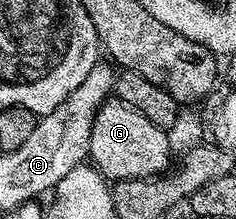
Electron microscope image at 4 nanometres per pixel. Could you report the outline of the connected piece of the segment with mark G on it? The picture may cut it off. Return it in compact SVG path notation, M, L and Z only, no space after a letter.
M109 100L101 106L90 132L88 152L97 170L108 180L122 178L150 178L169 169L169 135L160 130L142 112L130 108L125 102Z

